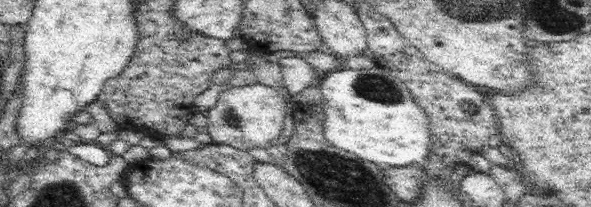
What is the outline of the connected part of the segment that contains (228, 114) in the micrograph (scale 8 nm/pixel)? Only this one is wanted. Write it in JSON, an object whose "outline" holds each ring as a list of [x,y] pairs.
{"outline":[[[260,83],[251,87],[235,87],[224,90],[216,105],[206,111],[209,133],[217,144],[225,144],[239,151],[269,149],[275,145],[285,131],[287,101],[278,92]]]}

